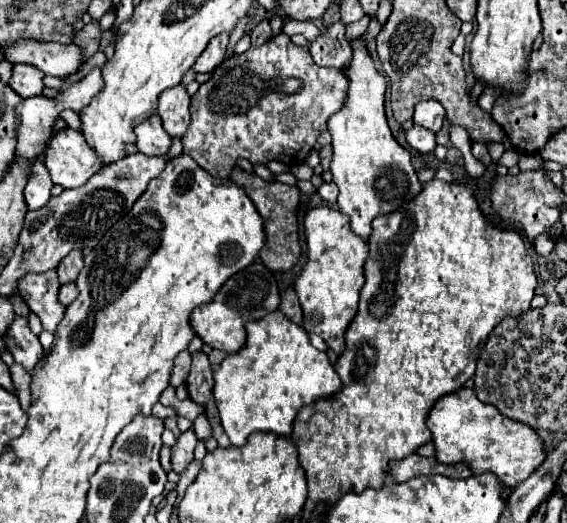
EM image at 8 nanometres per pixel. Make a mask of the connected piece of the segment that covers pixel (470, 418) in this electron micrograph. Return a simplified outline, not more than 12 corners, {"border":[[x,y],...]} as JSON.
{"border":[[474,389],[436,401],[438,463],[516,487],[544,461],[540,437]]}

